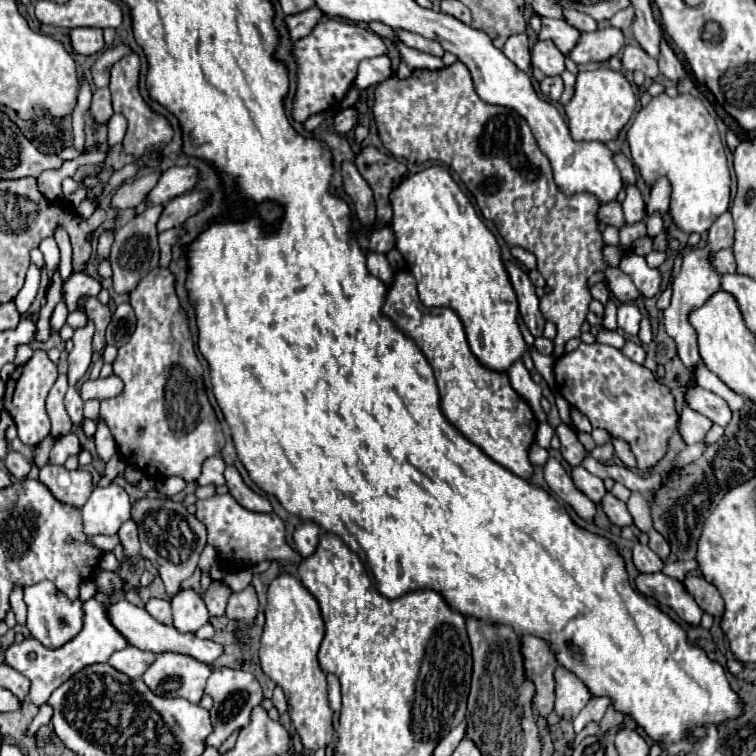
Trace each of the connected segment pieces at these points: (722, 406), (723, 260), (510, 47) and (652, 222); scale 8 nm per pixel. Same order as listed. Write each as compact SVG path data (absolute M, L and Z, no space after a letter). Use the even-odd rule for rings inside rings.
M686 387L686 399L694 411L706 415L712 423L720 427L726 427L730 423L732 411L728 403L722 397L714 395L712 391L706 391L702 387Z
M720 249L712 255L712 267L720 273L720 275L726 275L726 273L736 273L736 263L734 263L734 253L732 249Z
M514 33L508 37L508 41L502 47L504 55L514 61L522 71L528 71L530 67L530 47L526 33Z
M652 213L646 217L646 227L648 227L648 237L656 237L662 231L662 217L660 213Z

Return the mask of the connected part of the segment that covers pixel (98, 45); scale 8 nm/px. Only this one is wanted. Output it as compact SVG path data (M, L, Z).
M76 27L70 31L70 39L72 39L76 53L80 53L80 55L94 55L106 47L104 37L102 37L102 29Z

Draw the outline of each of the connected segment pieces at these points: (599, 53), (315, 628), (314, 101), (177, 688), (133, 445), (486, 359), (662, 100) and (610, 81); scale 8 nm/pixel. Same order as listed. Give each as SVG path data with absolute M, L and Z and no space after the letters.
M602 27L594 33L580 33L578 45L568 53L574 63L592 63L608 61L624 45L624 35L616 27Z
M280 573L268 589L266 625L260 643L262 671L282 687L290 719L304 743L304 749L316 751L334 741L332 711L326 699L326 675L318 665L318 647L324 637L324 621L314 595L290 573Z
M328 17L320 19L310 35L296 41L292 53L298 67L298 87L292 99L292 117L294 121L304 123L308 117L338 105L356 81L358 63L368 57L386 55L386 45L376 33L362 29L356 23L342 23Z
M160 653L142 675L142 681L160 697L182 697L190 703L200 703L206 679L212 669L188 655Z
M164 267L152 269L140 281L140 285L130 293L130 305L136 311L138 327L130 343L120 347L118 357L114 361L114 375L118 375L124 381L124 393L102 401L100 419L110 427L118 443L120 455L132 455L134 463L138 457L148 459L148 465L142 465L146 467L146 473L154 477L178 475L186 483L194 483L200 477L202 463L208 457L222 451L224 433L204 391L202 365L194 353L192 333L188 327L188 315L184 313L180 299L176 297L174 273L170 273L170 269L164 269Z
M432 165L416 175L408 175L390 195L394 207L394 235L396 249L404 255L416 281L418 295L426 307L450 307L454 309L466 329L466 339L474 357L492 371L506 373L514 361L518 361L528 349L518 327L518 301L512 289L510 277L504 269L500 247L490 229L476 215L472 203L450 177L444 167Z
M692 95L654 97L642 107L628 131L632 161L648 185L662 175L672 183L670 215L686 233L704 233L730 207L730 171L724 143L704 103Z
M600 67L596 71L578 73L576 81L576 93L572 101L564 107L568 117L568 127L574 141L614 141L618 139L620 131L630 121L634 109L636 109L636 95L632 91L630 81L608 67Z

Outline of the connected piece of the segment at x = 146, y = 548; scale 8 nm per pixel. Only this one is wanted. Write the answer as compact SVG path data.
M164 497L136 501L132 505L132 519L138 523L140 555L158 569L158 575L166 585L166 593L174 597L182 589L180 583L198 567L200 553L206 547L206 527L190 515L182 503L174 503Z

